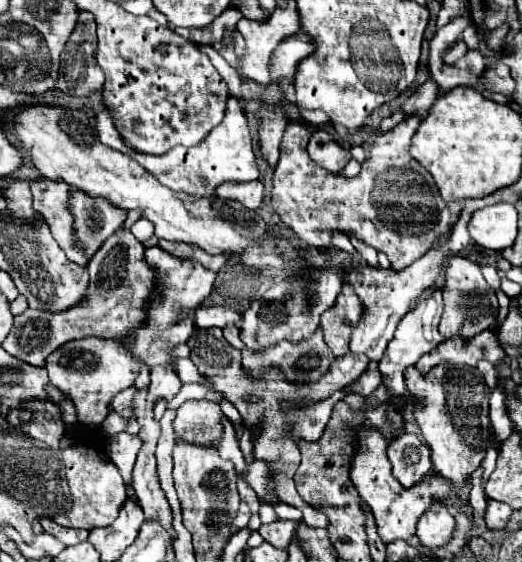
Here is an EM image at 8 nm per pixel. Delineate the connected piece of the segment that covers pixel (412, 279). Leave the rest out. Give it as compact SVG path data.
M465 211L461 215L461 219L457 221L457 225L453 227L451 239L447 243L443 243L439 247L431 247L431 251L427 255L423 255L423 259L415 261L413 265L405 267L399 273L395 273L393 269L381 269L381 267L371 267L371 265L359 265L349 271L347 281L363 305L363 317L359 319L357 327L353 327L353 331L351 331L351 341L349 341L351 353L363 353L371 361L379 361L383 357L387 341L393 339L393 333L395 333L399 321L403 319L403 315L409 311L411 303L427 293L427 289L437 279L439 267L445 263L445 259L449 255L459 253L461 249L465 249L465 245L471 243L471 237L467 235L467 219L469 219L469 213Z

